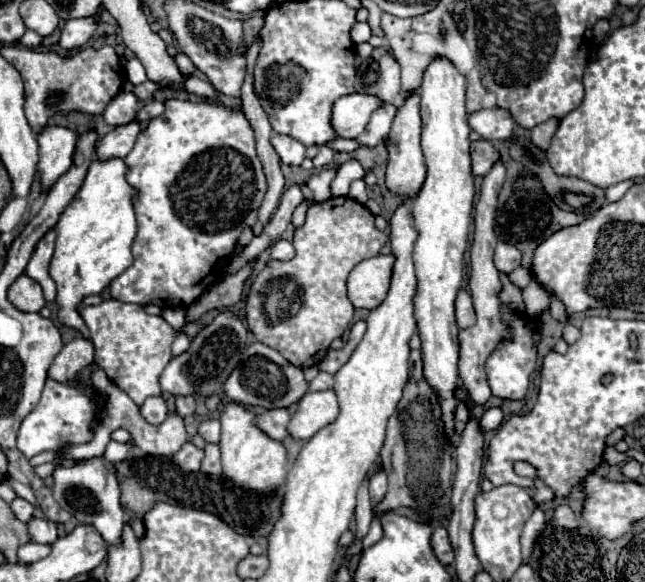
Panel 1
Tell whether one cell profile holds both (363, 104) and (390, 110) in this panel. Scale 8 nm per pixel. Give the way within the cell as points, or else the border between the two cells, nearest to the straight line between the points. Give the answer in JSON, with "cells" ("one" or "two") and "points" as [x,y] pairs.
{"cells":"two","points":[[356,140],[356,137],[361,135],[368,126],[374,111],[377,111],[383,102]]}

